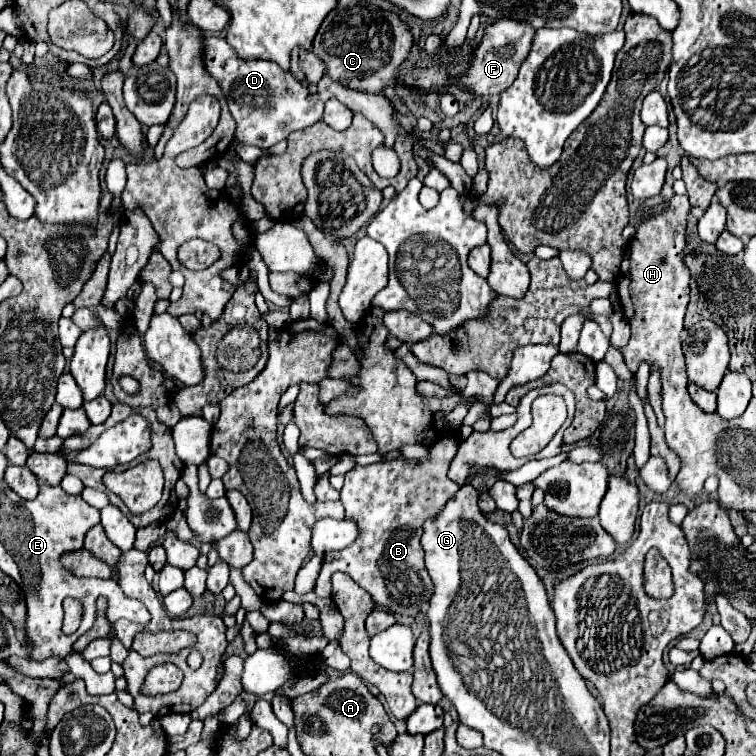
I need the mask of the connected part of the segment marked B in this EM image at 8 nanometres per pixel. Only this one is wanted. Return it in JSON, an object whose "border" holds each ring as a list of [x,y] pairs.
{"border":[[[441,438],[431,448],[431,460],[409,460],[407,462],[403,458],[395,458],[395,460],[371,464],[371,466],[353,466],[345,474],[345,484],[341,488],[341,502],[345,506],[347,518],[349,516],[357,518],[361,534],[351,546],[337,550],[335,554],[327,554],[327,558],[323,560],[321,574],[315,582],[317,596],[321,596],[321,598],[327,596],[327,574],[341,570],[341,572],[347,572],[365,592],[369,592],[373,602],[381,610],[415,618],[417,614],[421,614],[429,608],[429,598],[433,594],[433,580],[431,580],[431,576],[425,568],[425,562],[423,562],[423,554],[425,554],[423,546],[421,546],[423,522],[427,518],[439,514],[445,508],[447,500],[453,498],[455,492],[459,490],[459,484],[455,484],[453,480],[447,478],[449,462],[455,458],[457,448],[459,448],[459,444],[455,442],[455,438]]]}

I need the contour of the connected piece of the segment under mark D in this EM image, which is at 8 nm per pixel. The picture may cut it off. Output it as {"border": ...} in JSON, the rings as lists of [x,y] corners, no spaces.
{"border":[[[203,36],[201,46],[203,46],[205,72],[209,72],[219,82],[219,88],[221,88],[223,96],[227,98],[229,112],[237,122],[235,138],[241,144],[259,146],[259,148],[267,150],[273,144],[287,138],[291,132],[303,130],[303,128],[307,128],[307,126],[311,126],[311,124],[315,124],[315,122],[319,122],[323,118],[323,102],[317,98],[317,94],[311,94],[307,88],[303,88],[301,82],[297,82],[291,76],[291,72],[283,72],[277,64],[273,64],[269,60],[243,60],[243,58],[239,58],[235,54],[235,50],[223,38]]]}

